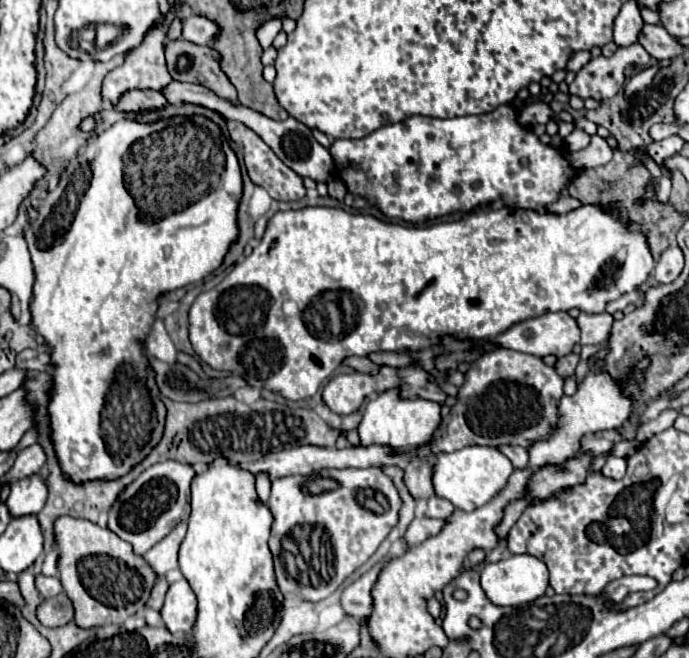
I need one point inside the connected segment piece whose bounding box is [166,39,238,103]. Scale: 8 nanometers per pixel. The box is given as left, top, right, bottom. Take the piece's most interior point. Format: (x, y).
(187, 61)

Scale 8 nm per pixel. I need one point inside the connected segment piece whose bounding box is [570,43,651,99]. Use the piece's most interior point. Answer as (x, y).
(604, 76)

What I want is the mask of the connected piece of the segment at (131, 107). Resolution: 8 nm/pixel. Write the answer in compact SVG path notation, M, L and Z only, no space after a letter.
M132 89L132 91L126 91L120 97L120 101L116 103L116 109L138 113L138 111L144 111L144 109L158 109L158 107L164 107L164 105L168 105L168 101L160 91Z

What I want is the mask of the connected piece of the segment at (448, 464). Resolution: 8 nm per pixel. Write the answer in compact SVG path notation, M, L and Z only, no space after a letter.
M464 447L454 453L438 453L432 467L432 485L434 493L442 499L448 499L454 507L462 511L472 511L486 505L512 475L514 467L506 455L492 447Z

